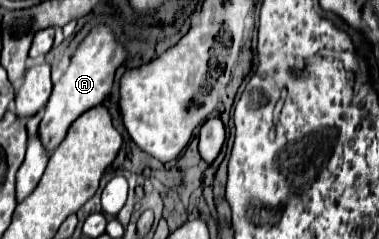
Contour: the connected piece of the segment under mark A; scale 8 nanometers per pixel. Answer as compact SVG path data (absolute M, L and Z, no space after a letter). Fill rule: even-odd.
M98 24L88 32L88 36L80 42L76 52L72 54L66 72L54 84L52 96L44 108L44 118L40 122L38 132L40 132L40 138L44 140L44 146L50 152L54 152L54 148L64 140L70 124L80 114L84 114L92 106L102 104L110 96L112 86L114 86L116 68L122 66L128 60L128 56L130 56L128 50L118 42L114 32L106 24Z

